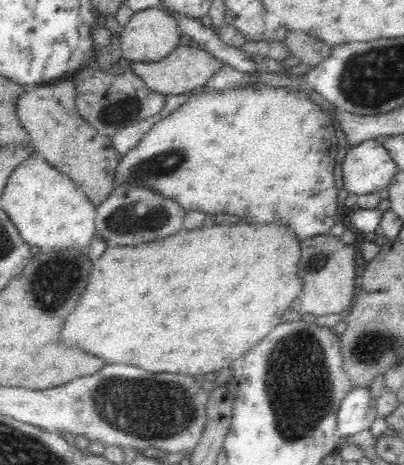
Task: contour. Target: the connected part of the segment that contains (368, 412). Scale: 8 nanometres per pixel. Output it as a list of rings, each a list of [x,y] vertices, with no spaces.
[[[354,388],[340,405],[336,423],[338,436],[347,437],[369,428],[377,417],[376,402],[372,402],[367,391]]]

